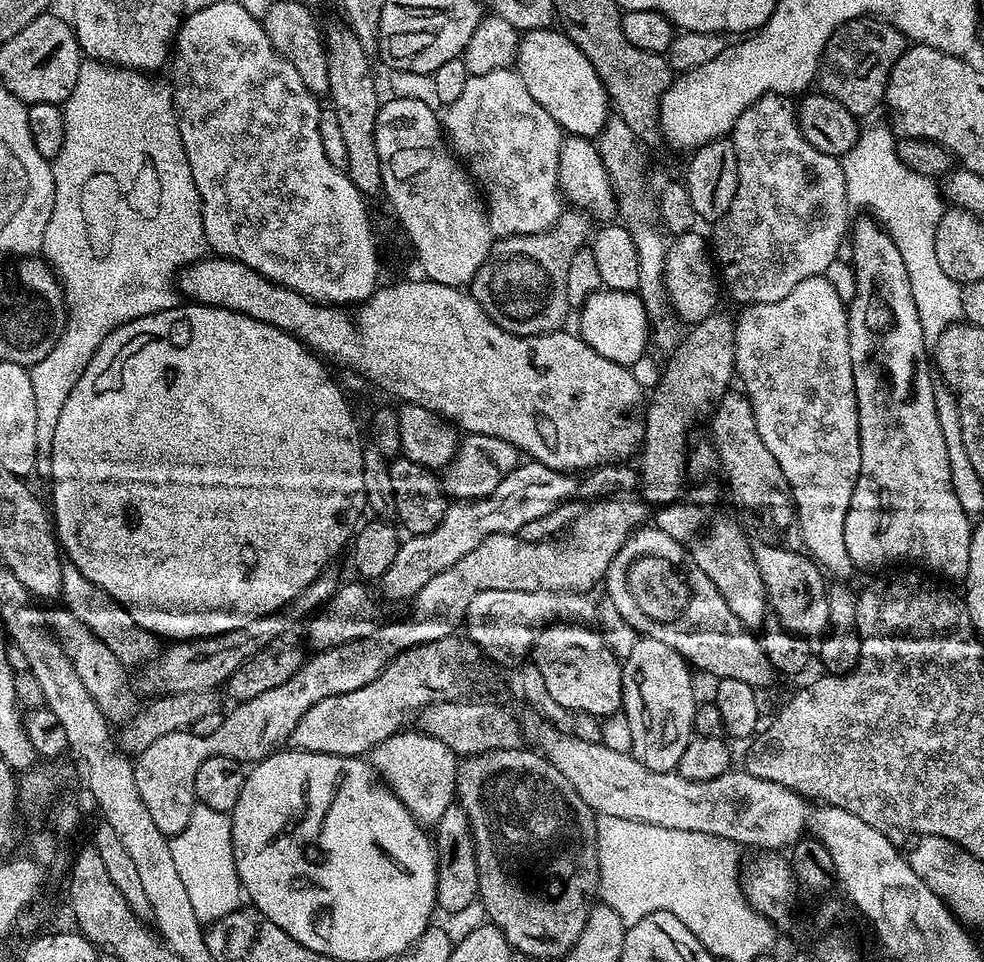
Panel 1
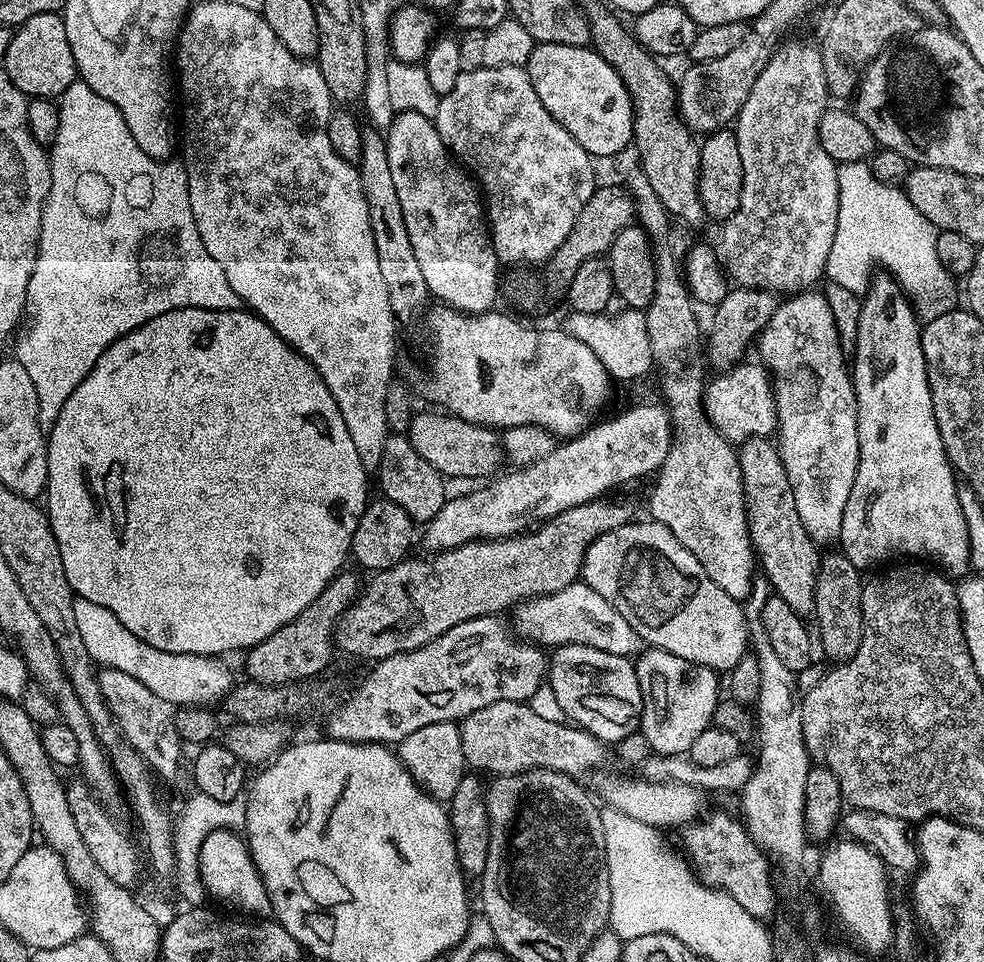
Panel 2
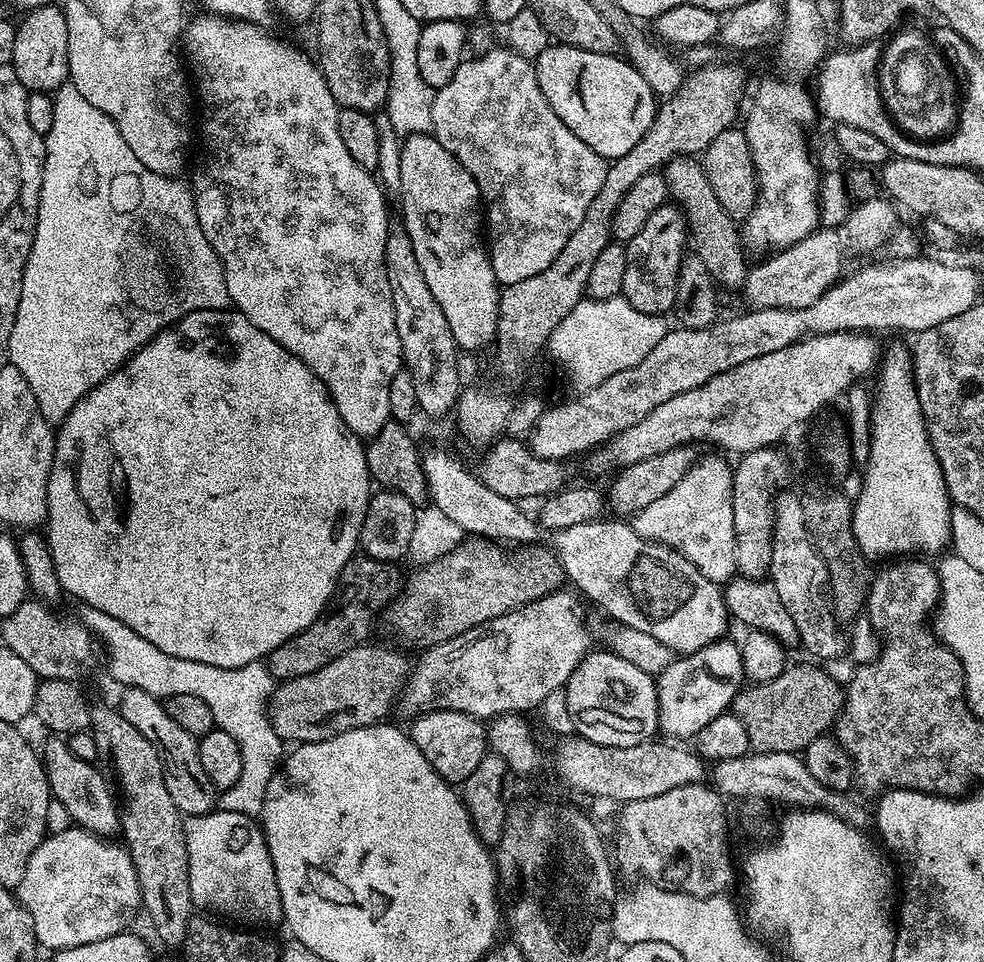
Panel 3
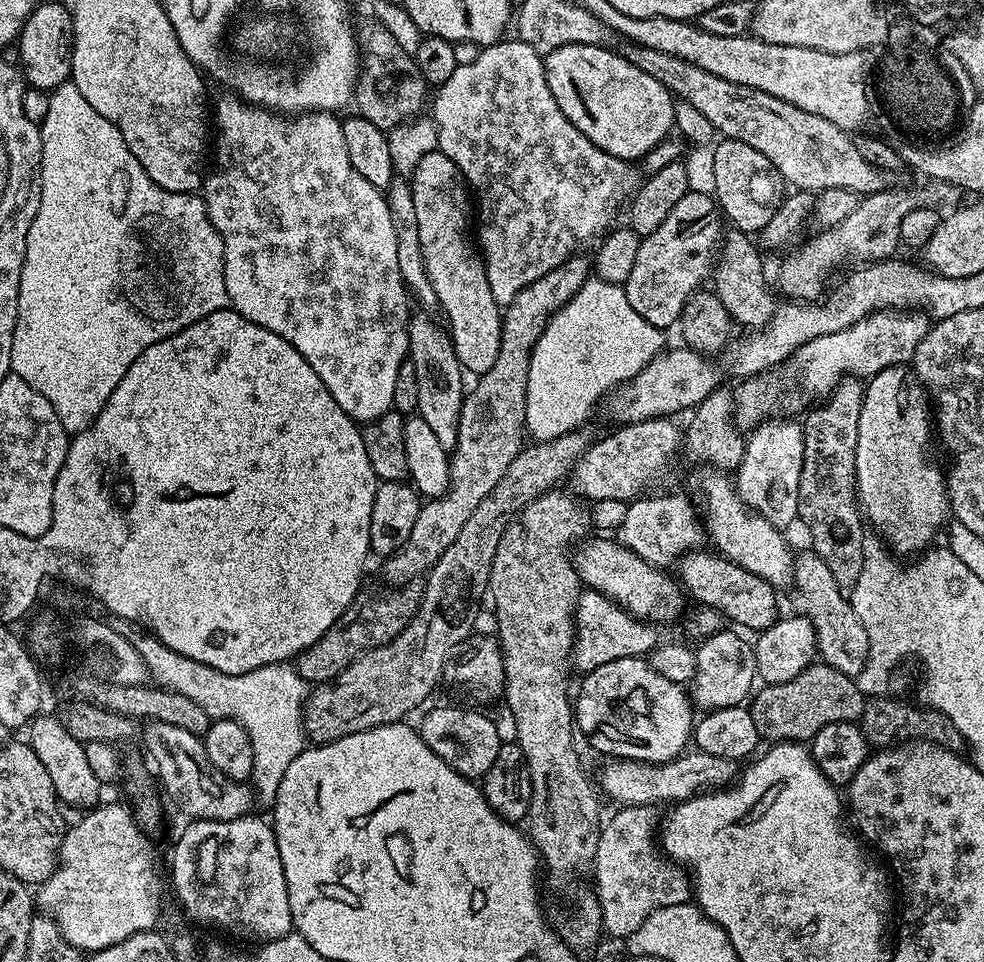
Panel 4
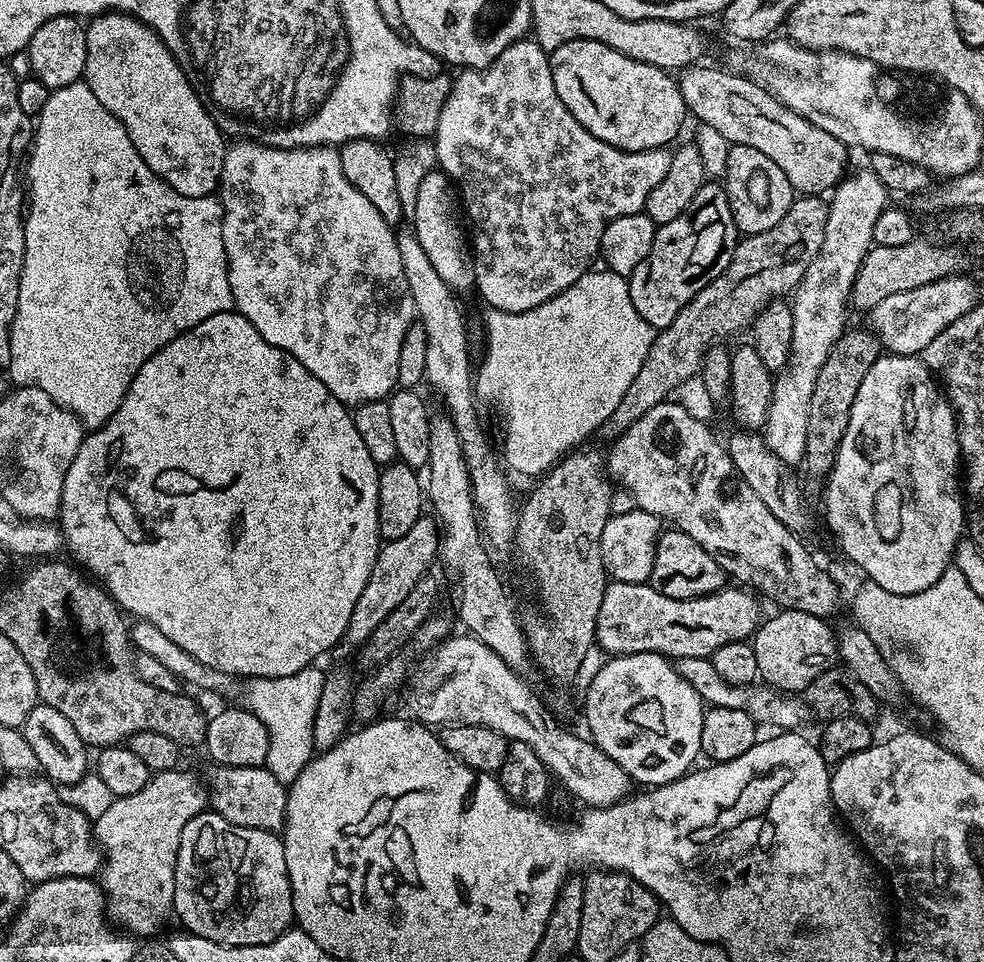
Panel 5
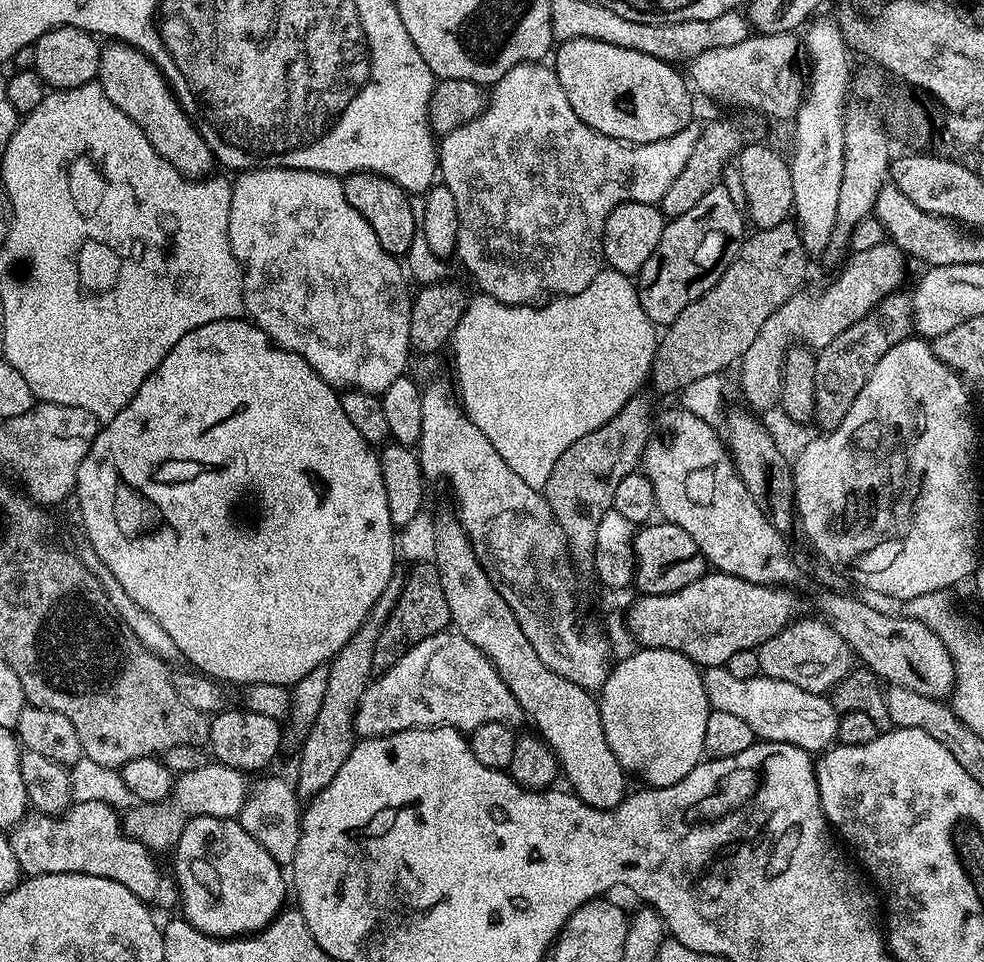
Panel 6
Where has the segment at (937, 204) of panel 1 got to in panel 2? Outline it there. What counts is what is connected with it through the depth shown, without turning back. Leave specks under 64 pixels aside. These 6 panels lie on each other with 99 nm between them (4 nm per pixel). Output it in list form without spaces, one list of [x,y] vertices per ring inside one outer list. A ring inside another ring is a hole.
[[[859,160],[838,167],[838,230],[834,230],[834,246],[830,246],[824,276],[832,279],[842,291],[852,292],[856,288],[856,280],[864,276],[864,256],[872,256],[874,263],[881,264],[884,267],[881,269],[895,276],[900,287],[918,305],[919,315],[925,321],[957,307],[957,281],[941,266],[938,258],[937,228],[930,222],[930,218],[926,218],[926,214],[922,214],[922,210],[918,210],[918,206],[914,206],[903,187],[878,182],[871,167],[865,161]]]

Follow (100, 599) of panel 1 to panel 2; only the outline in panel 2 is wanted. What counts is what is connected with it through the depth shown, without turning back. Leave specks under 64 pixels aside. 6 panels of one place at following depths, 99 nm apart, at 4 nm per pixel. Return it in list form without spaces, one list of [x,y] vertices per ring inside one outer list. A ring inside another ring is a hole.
[[[77,598],[74,602],[74,619],[78,630],[82,633],[82,643],[90,650],[90,658],[100,668],[122,670],[122,674],[130,674],[130,678],[138,678],[142,686],[150,686],[158,698],[173,706],[193,703],[194,698],[203,705],[212,701],[223,701],[234,687],[232,672],[224,665],[225,661],[211,656],[195,656],[194,654],[174,654],[166,650],[158,650],[150,646],[142,638],[130,634],[118,618],[106,606],[98,606],[98,602],[86,602]]]

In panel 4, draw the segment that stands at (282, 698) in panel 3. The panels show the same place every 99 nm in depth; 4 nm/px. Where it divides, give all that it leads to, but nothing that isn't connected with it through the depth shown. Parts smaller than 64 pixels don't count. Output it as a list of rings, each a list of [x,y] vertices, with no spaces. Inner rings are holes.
[[[581,426],[553,440],[532,442],[521,448],[514,462],[506,466],[506,474],[498,478],[498,486],[494,486],[494,490],[490,490],[490,494],[482,498],[478,510],[474,510],[474,514],[466,518],[462,530],[458,530],[458,538],[454,538],[454,542],[446,546],[442,558],[438,558],[438,562],[434,562],[434,566],[428,569],[424,580],[424,597],[416,616],[408,623],[406,630],[402,630],[402,634],[398,634],[398,638],[394,638],[388,644],[363,652],[331,682],[313,687],[309,691],[308,700],[304,704],[304,734],[313,745],[329,744],[338,738],[346,738],[350,734],[358,734],[378,726],[399,724],[435,690],[440,675],[443,672],[445,675],[449,667],[448,655],[464,639],[467,641],[473,635],[472,615],[476,612],[476,595],[479,592],[482,594],[488,592],[490,566],[494,562],[494,550],[498,550],[502,534],[531,500],[544,492],[553,491],[557,487],[556,480],[563,481],[572,471],[578,458],[582,458],[582,454],[590,450],[592,443],[598,439],[597,433],[592,433],[590,429],[591,427]]]

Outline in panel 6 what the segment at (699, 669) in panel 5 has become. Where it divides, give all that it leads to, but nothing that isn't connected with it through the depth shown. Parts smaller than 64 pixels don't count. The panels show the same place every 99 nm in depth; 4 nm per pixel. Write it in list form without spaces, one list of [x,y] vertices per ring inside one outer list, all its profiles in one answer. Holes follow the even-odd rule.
[[[726,666],[703,669],[702,675],[709,709],[742,718],[761,741],[798,746],[810,754],[823,753],[837,743],[841,713],[836,711],[827,695],[802,690],[802,686],[793,686],[763,674],[734,678]]]

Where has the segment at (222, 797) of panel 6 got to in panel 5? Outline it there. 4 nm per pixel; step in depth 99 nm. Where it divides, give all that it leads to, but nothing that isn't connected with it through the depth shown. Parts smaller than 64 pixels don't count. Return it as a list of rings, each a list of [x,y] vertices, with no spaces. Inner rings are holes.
[[[175,767],[168,772],[152,774],[142,790],[126,797],[115,797],[102,817],[94,820],[94,835],[102,853],[98,883],[106,897],[106,915],[113,925],[127,930],[136,938],[155,937],[152,935],[167,922],[168,916],[170,920],[173,915],[172,903],[176,889],[174,874],[182,830],[186,830],[186,822],[190,822],[190,818],[205,811],[210,804],[205,785],[197,777],[196,781],[190,773],[180,771],[179,767]]]

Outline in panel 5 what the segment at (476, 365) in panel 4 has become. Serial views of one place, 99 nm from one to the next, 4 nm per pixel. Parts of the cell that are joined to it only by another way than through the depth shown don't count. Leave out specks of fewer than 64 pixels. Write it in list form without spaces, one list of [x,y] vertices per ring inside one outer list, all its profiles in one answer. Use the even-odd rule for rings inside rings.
[[[434,170],[426,174],[426,178],[422,178],[422,187],[418,189],[418,203],[410,213],[410,226],[415,230],[418,242],[422,242],[422,250],[426,250],[430,263],[442,277],[442,282],[446,282],[446,286],[450,286],[457,294],[468,291],[471,293],[476,286],[476,275],[470,236],[462,219],[457,189],[443,172]]]

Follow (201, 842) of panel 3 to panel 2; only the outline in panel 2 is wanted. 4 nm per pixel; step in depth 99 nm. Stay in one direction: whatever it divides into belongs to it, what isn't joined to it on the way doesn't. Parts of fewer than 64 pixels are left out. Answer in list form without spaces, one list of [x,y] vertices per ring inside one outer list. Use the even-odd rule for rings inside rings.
[[[219,828],[214,830],[202,842],[200,851],[200,877],[204,883],[205,891],[216,900],[225,900],[228,904],[233,904],[236,908],[241,908],[241,913],[252,918],[268,918],[272,916],[272,903],[268,897],[266,886],[258,874],[258,870],[252,861],[252,855],[248,849],[247,839],[239,831],[230,828]]]

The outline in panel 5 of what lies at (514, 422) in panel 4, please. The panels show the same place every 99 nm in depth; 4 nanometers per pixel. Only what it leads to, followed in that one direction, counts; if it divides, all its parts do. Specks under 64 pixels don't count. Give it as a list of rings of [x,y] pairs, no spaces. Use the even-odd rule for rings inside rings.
[[[422,514],[418,522],[410,526],[407,534],[402,534],[402,538],[381,543],[374,570],[370,570],[370,578],[366,582],[366,590],[362,590],[354,606],[354,614],[350,614],[350,622],[342,634],[340,643],[334,649],[335,655],[348,656],[355,648],[356,651],[363,649],[372,639],[374,630],[378,630],[378,626],[382,626],[382,622],[386,622],[386,618],[390,618],[390,614],[398,610],[406,594],[410,594],[410,590],[418,586],[422,577],[433,571],[432,563],[437,563],[440,551],[440,537],[437,521],[431,515]]]

